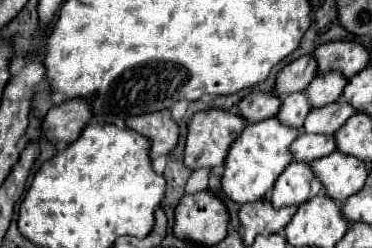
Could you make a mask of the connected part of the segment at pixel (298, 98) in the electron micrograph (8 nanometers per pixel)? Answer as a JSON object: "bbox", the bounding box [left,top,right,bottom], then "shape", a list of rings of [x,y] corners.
{"bbox":[276,92,310,130],"shape":[[[296,92],[296,94],[288,94],[288,96],[282,100],[282,106],[280,106],[276,118],[278,118],[284,126],[302,130],[308,112],[310,112],[310,106],[308,106],[308,102],[306,102],[306,94],[304,94],[304,92]]]}

